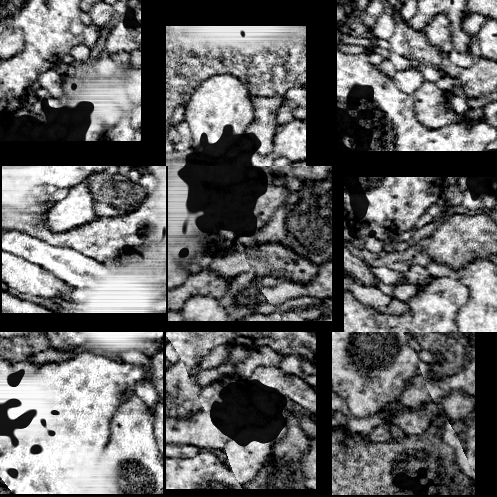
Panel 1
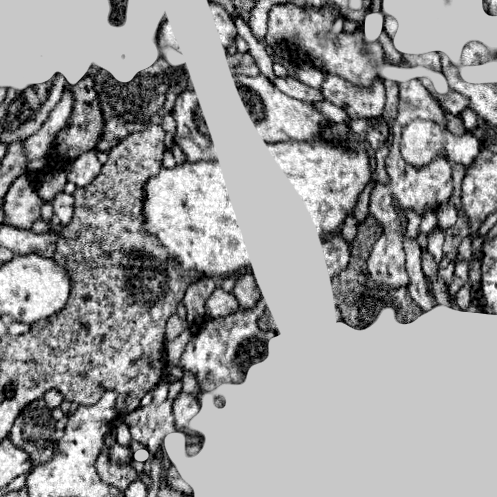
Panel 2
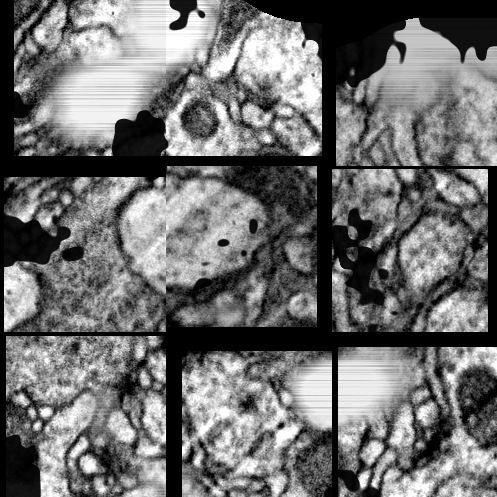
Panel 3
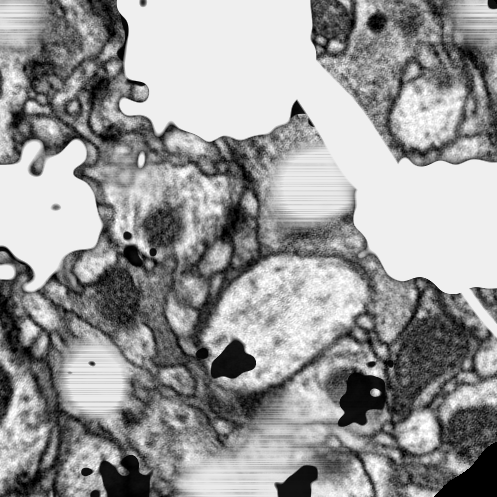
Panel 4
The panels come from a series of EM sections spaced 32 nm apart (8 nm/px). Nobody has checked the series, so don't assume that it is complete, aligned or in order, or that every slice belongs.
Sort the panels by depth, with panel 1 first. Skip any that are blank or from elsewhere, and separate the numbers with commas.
1, 2, 4, 3

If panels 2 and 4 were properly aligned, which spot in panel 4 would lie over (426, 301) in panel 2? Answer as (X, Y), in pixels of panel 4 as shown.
(86, 332)

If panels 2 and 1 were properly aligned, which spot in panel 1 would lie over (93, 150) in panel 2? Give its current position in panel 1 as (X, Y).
(249, 250)

